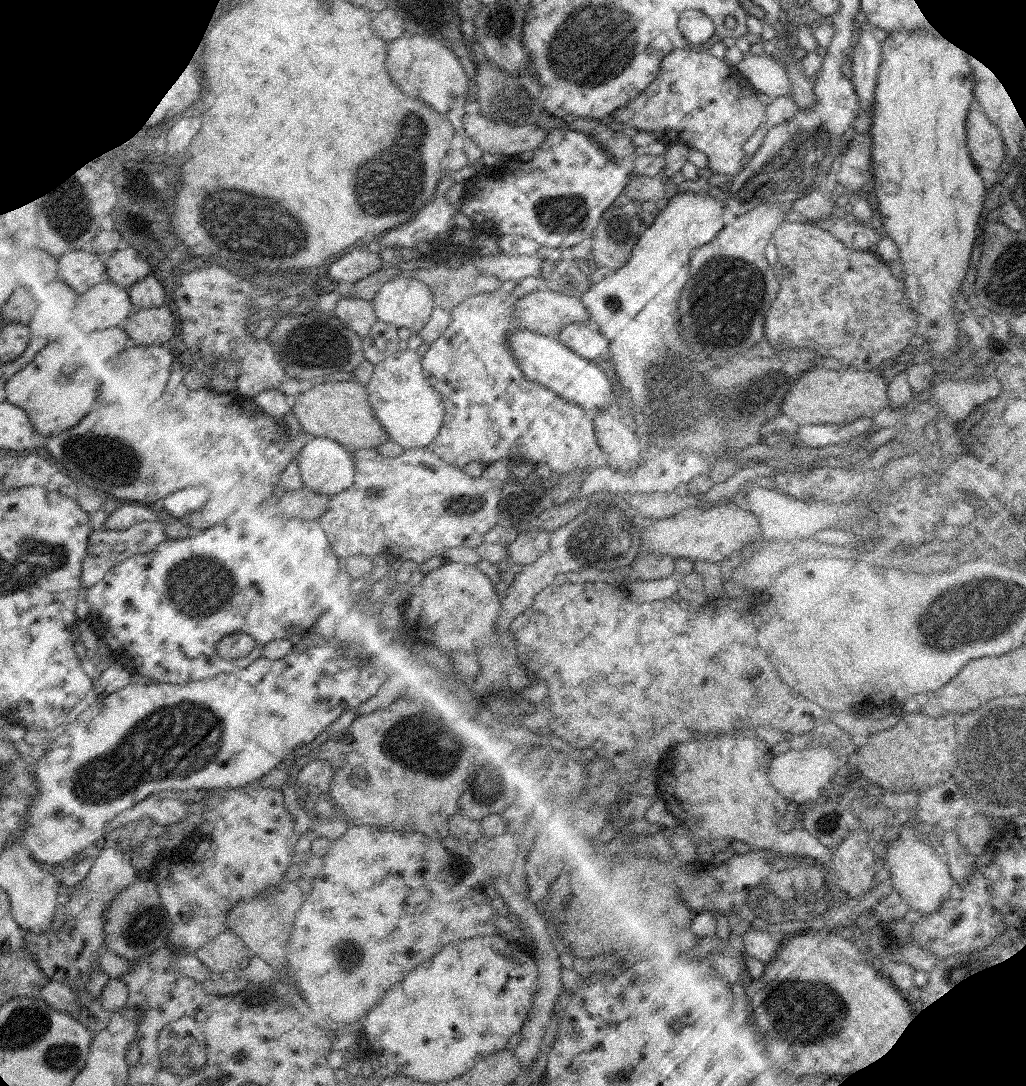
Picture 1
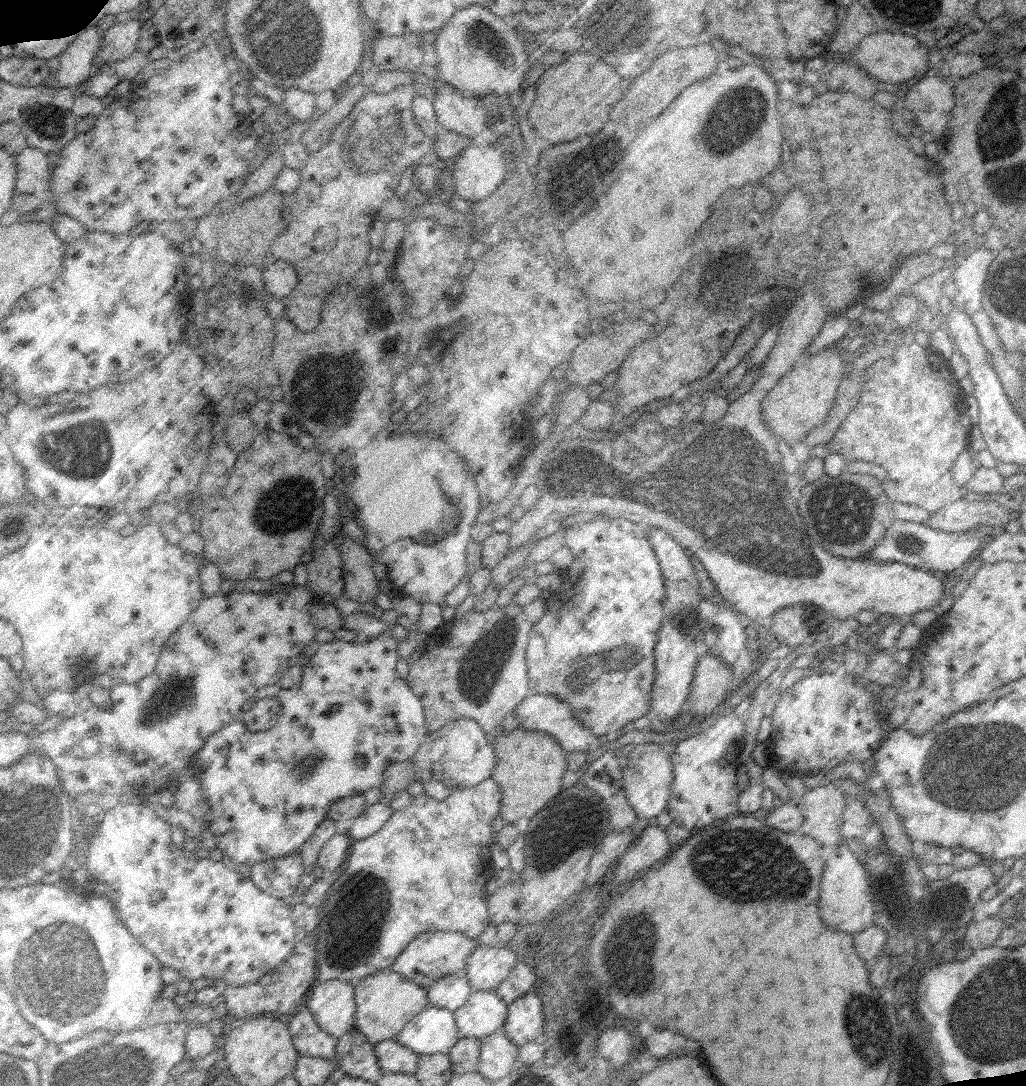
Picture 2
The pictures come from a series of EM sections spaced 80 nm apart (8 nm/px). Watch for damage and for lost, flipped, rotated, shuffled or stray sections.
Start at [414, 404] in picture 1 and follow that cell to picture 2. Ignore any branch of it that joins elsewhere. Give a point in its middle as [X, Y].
[539, 713]

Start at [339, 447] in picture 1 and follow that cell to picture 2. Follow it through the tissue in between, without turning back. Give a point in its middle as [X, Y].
[459, 756]

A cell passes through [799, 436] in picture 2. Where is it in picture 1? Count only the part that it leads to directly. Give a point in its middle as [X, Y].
[820, 395]

